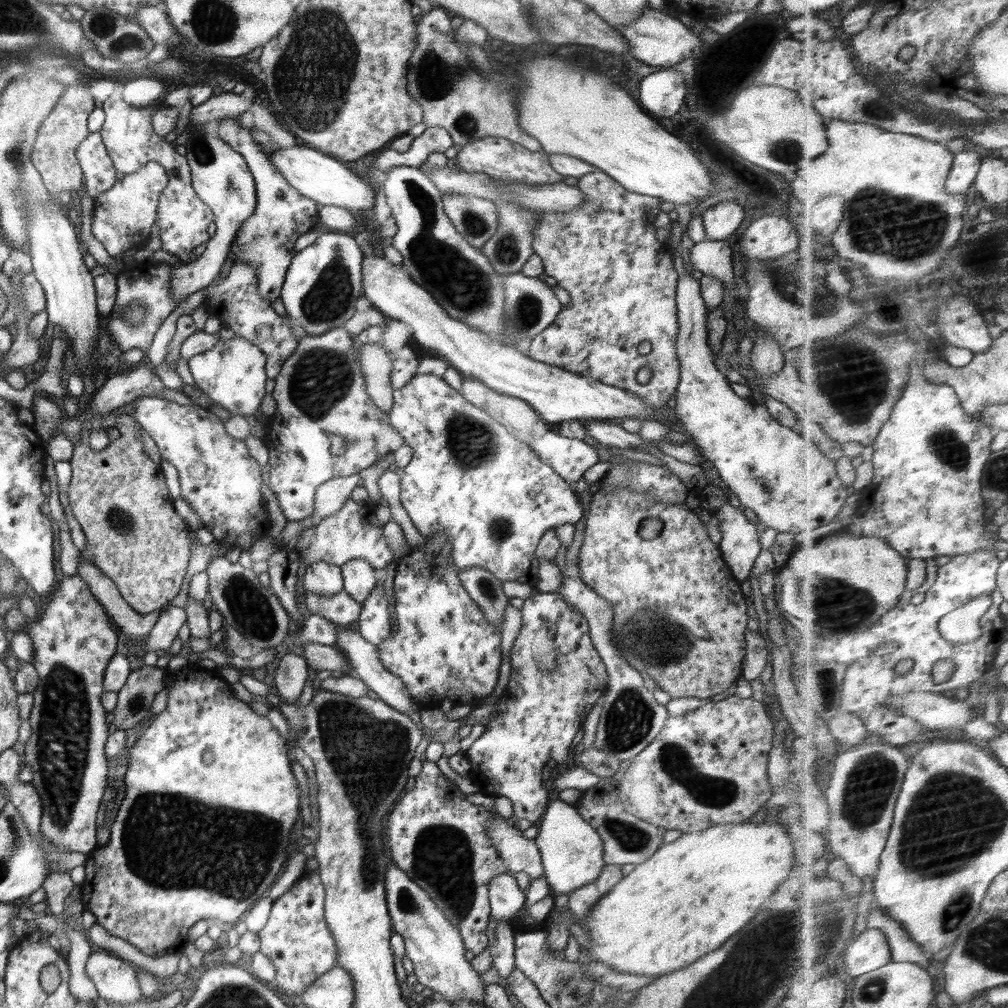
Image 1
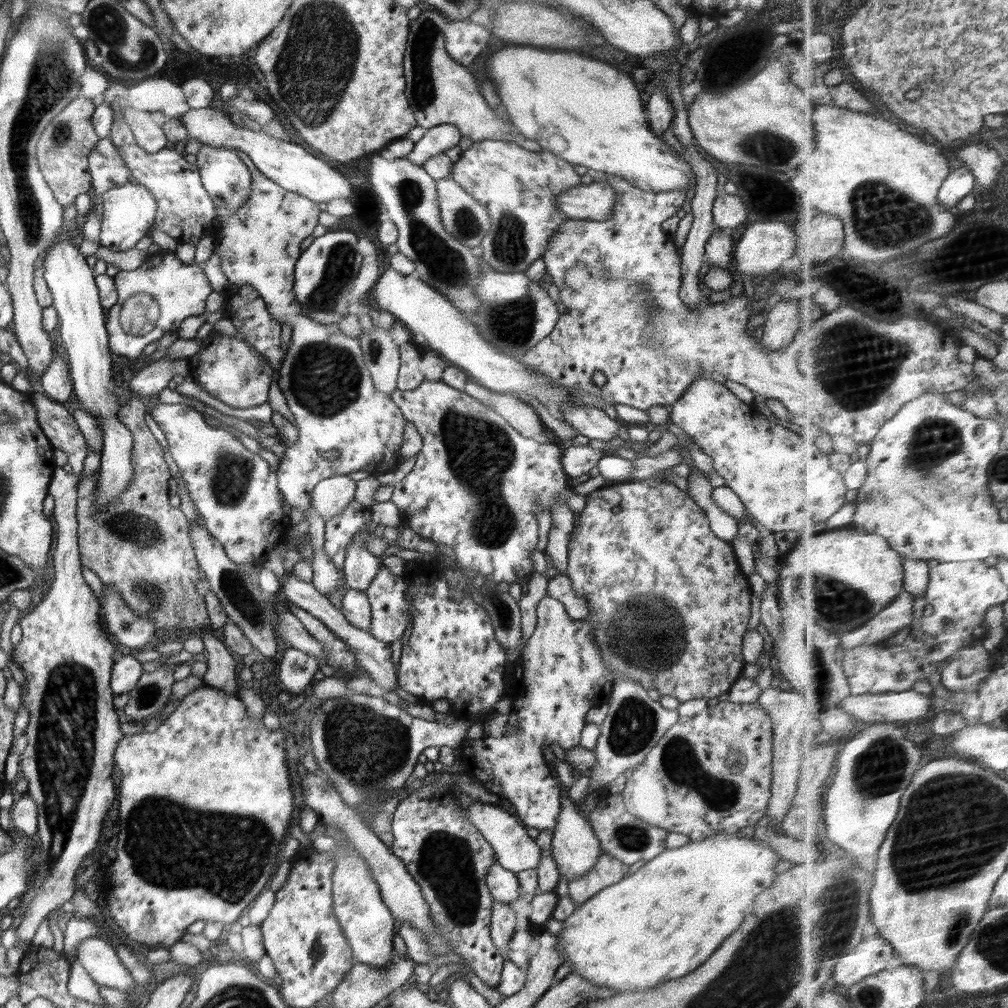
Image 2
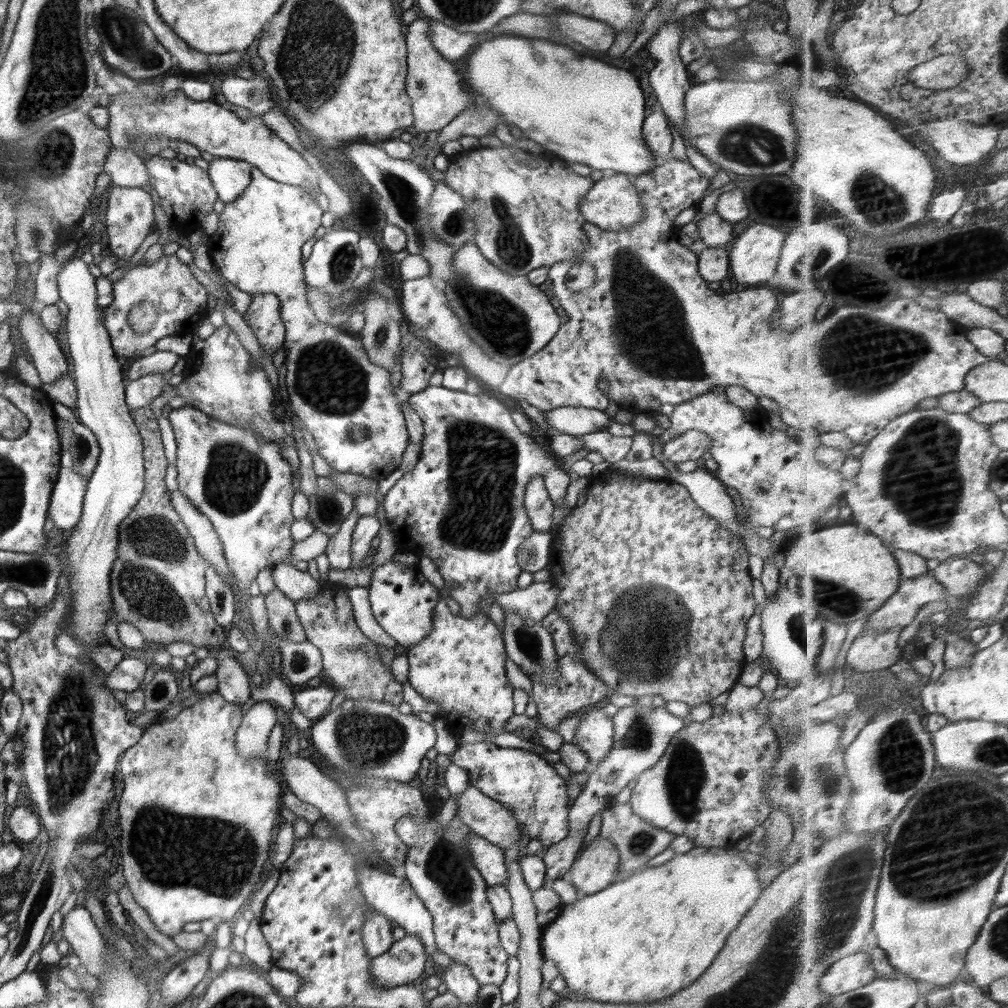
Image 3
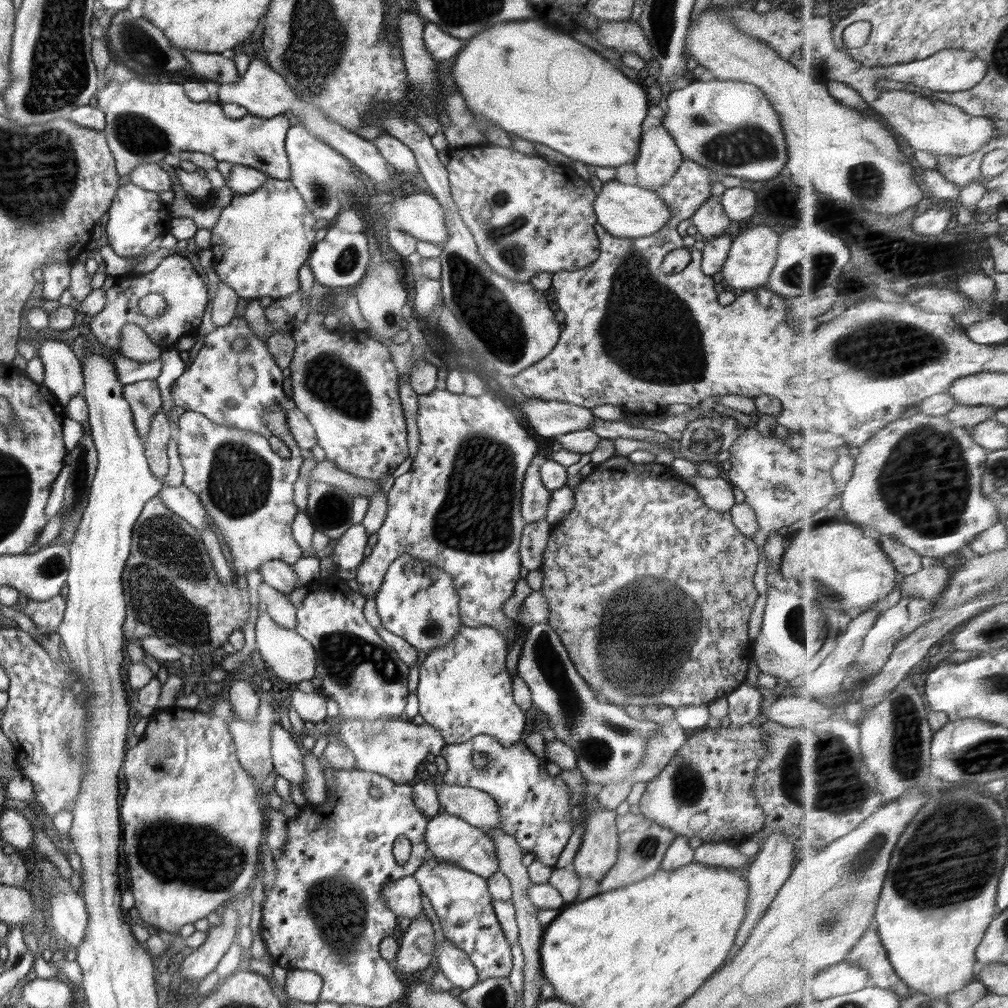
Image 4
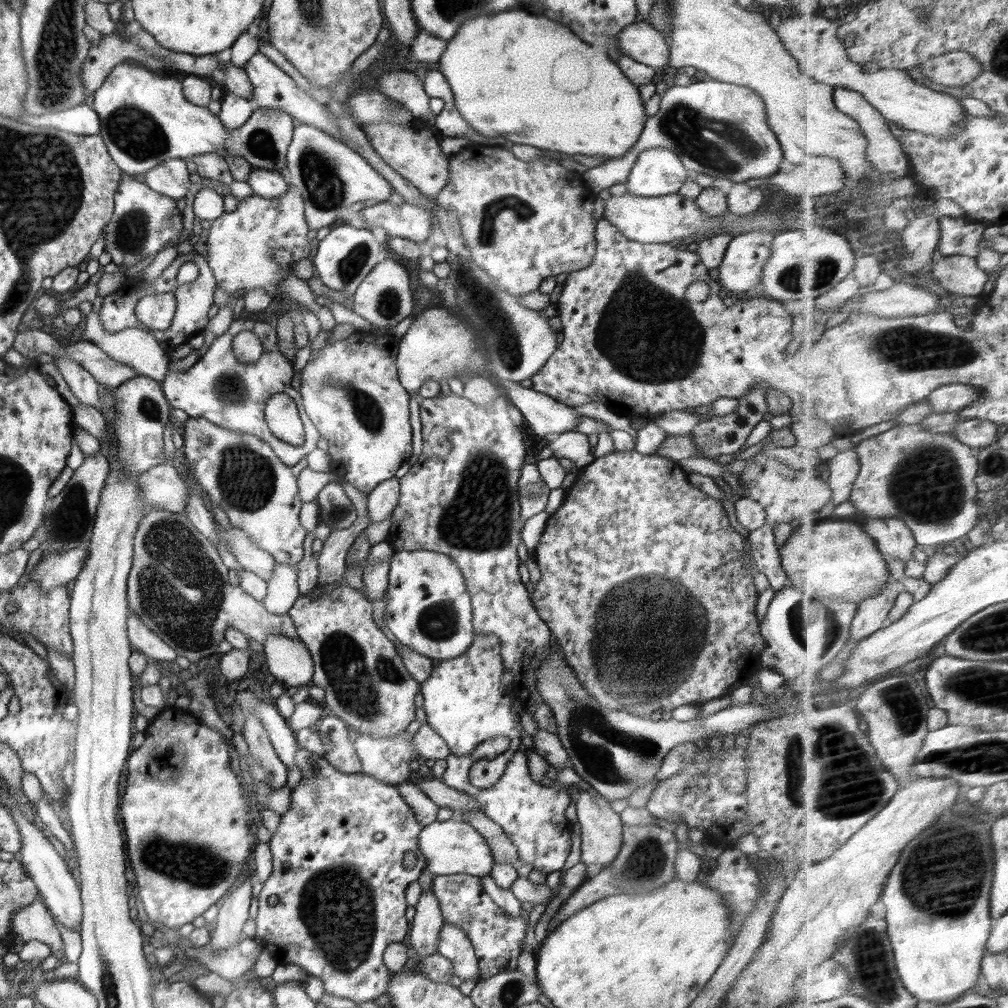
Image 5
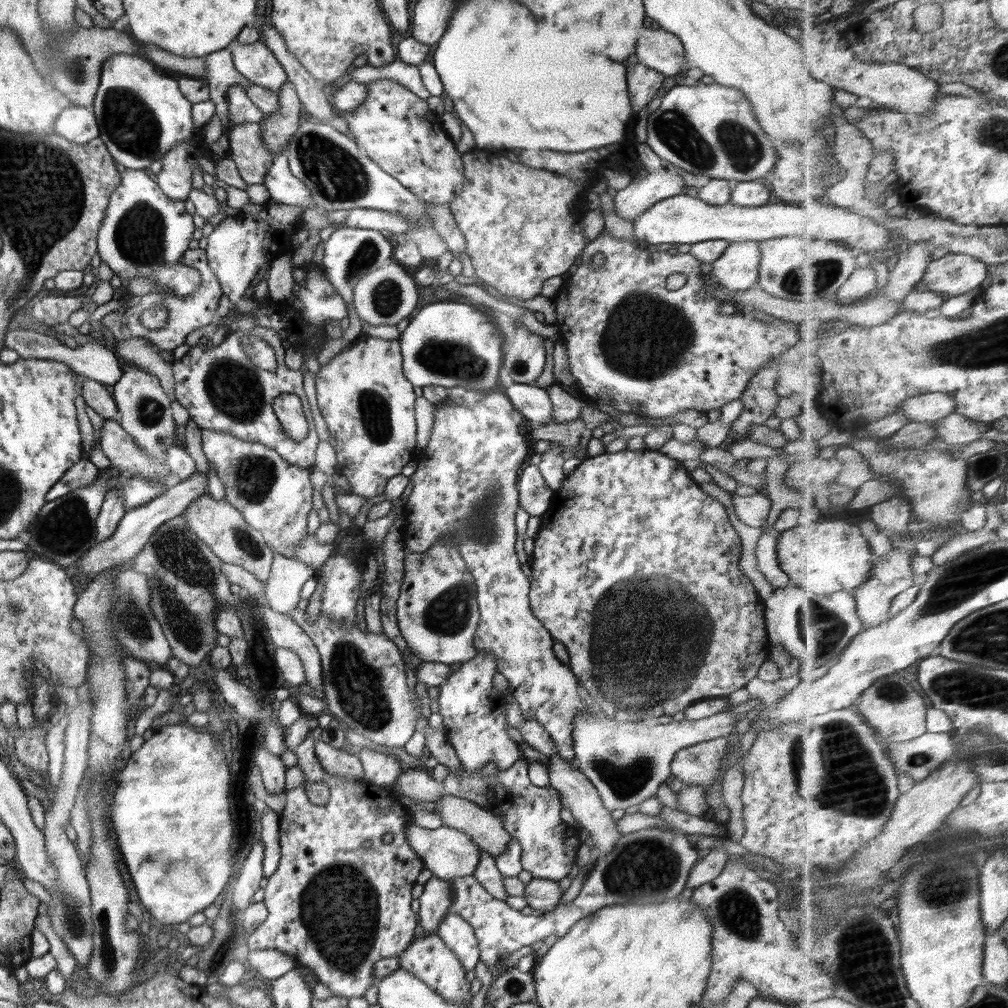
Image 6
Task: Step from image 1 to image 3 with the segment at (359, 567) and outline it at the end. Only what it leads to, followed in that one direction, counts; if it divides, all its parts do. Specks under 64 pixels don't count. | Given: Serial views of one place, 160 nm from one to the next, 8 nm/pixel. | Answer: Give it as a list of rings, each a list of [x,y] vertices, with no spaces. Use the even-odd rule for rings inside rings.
[[[362,516],[357,520],[356,529],[351,539],[351,568],[357,572],[364,562],[368,551],[372,549],[371,542],[380,531],[380,521],[376,516]]]

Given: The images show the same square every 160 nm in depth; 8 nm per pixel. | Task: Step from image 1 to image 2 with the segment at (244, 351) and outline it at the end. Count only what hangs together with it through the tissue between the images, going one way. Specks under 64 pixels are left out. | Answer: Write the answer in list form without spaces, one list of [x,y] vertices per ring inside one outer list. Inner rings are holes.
[[[214,330],[202,348],[188,358],[188,361],[192,378],[220,402],[240,409],[267,403],[271,381],[267,360],[244,338],[236,338],[233,332]]]

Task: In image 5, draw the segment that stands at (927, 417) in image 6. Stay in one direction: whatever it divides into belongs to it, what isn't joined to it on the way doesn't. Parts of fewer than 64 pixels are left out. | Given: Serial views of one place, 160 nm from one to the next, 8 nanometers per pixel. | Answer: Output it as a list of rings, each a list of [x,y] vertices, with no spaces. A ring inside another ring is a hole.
[[[952,384],[935,390],[926,400],[931,402],[936,413],[964,410],[982,396],[983,390],[967,384]]]

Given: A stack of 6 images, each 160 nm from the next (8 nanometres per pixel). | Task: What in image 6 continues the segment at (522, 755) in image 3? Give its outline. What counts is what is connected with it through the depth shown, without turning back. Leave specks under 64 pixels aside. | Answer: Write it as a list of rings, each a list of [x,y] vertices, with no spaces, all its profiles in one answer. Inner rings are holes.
[[[518,759],[510,768],[498,773],[496,763],[493,760],[488,762],[484,768],[468,773],[461,770],[459,774],[449,774],[443,780],[443,786],[448,795],[465,798],[479,804],[482,808],[488,809],[497,817],[503,820],[505,829],[511,838],[515,838],[522,847],[521,865],[524,870],[528,870],[533,878],[560,881],[568,877],[570,872],[577,868],[577,852],[581,841],[579,840],[578,828],[572,828],[568,823],[560,819],[561,800],[559,792],[550,786],[536,786],[528,776],[528,760]]]

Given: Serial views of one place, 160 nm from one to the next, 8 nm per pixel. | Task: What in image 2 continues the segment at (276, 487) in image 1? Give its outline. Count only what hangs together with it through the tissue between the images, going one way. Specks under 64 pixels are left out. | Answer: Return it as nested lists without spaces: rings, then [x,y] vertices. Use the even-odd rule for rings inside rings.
[[[241,150],[234,151],[249,168],[252,179],[251,193],[243,206],[236,209],[233,215],[221,223],[220,232],[214,238],[213,244],[220,255],[220,269],[229,284],[252,286],[266,303],[272,318],[275,318],[281,325],[287,322],[292,327],[291,342],[284,362],[281,364],[280,377],[277,382],[287,400],[290,412],[294,415],[294,422],[296,422],[300,437],[292,447],[285,447],[284,456],[280,458],[276,471],[276,478],[278,478],[278,489],[285,502],[306,516],[312,506],[312,492],[320,480],[332,476],[348,475],[356,471],[370,472],[371,476],[377,477],[385,472],[397,470],[397,466],[404,460],[401,446],[407,420],[390,395],[380,392],[374,386],[370,371],[364,362],[359,340],[346,336],[337,323],[321,325],[319,322],[314,322],[303,313],[296,300],[295,264],[303,251],[301,242],[308,238],[312,230],[318,226],[321,211],[318,203],[312,202],[304,195],[278,186],[257,169],[247,154]],[[330,444],[346,444],[350,446],[352,454],[340,454],[340,458],[330,458],[330,452],[332,452]]]

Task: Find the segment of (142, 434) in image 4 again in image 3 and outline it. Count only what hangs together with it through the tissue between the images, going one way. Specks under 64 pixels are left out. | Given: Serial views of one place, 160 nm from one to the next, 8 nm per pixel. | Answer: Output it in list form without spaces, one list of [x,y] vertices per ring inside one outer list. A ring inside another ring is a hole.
[[[147,374],[128,382],[125,386],[125,401],[129,410],[150,407],[152,401],[162,392],[165,383],[163,374]]]

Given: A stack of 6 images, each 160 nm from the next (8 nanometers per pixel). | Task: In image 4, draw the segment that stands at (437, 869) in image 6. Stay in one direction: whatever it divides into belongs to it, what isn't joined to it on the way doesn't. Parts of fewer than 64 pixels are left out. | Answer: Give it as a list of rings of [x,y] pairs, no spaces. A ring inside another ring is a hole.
[[[446,812],[429,819],[425,832],[425,843],[430,854],[441,862],[449,862],[487,879],[499,870],[495,846],[489,835],[477,826]]]

